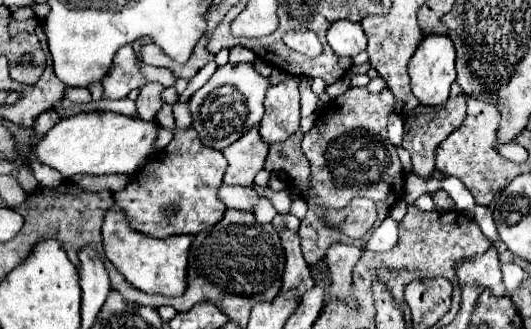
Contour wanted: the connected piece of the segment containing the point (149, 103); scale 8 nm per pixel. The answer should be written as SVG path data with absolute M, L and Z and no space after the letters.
M149 82L147 86L141 88L135 104L137 104L137 116L141 120L147 120L147 122L153 122L155 120L155 112L163 106L163 100L161 100L161 92L165 88L159 84L159 82Z

